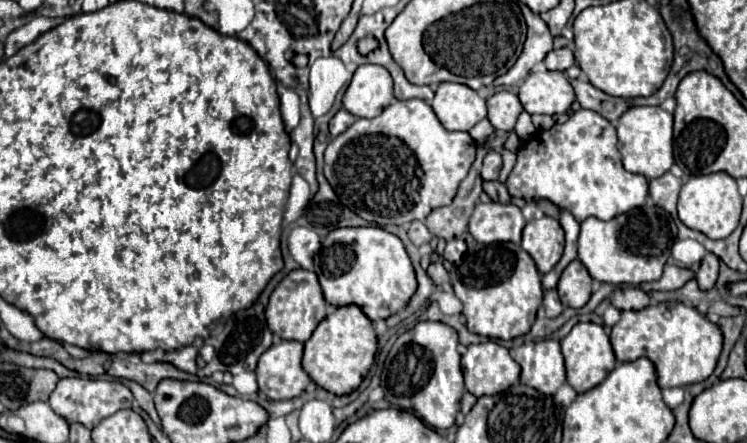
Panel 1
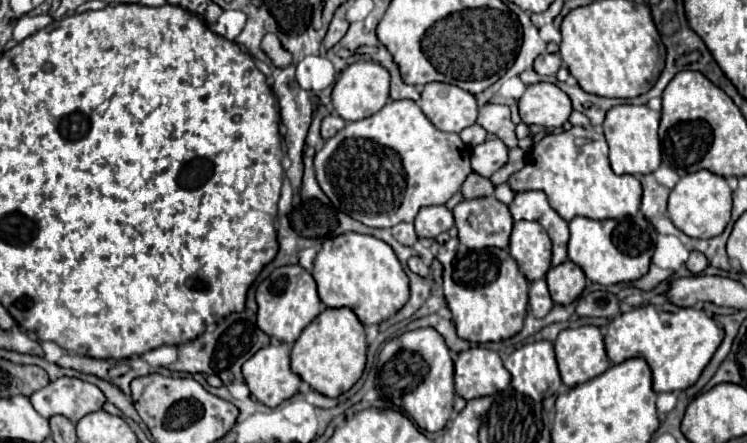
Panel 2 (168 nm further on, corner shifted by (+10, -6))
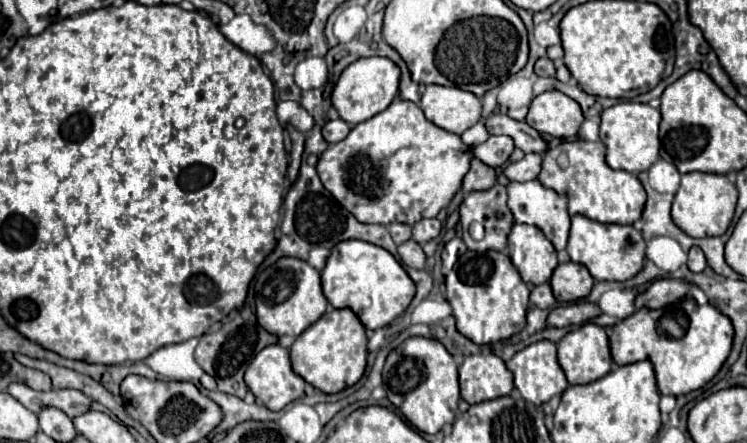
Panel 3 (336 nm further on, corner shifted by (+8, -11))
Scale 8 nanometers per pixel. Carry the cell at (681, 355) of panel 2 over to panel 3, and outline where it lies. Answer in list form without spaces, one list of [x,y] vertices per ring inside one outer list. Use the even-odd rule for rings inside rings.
[[[695,299],[669,307],[669,311],[651,311],[643,307],[613,325],[609,335],[611,357],[617,365],[629,365],[645,359],[651,361],[659,393],[675,397],[691,393],[713,379],[731,351],[731,341],[731,321],[713,305],[697,305]]]

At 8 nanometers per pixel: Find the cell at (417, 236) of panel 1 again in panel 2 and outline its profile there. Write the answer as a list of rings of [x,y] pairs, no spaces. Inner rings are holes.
[[[401,222],[401,224],[395,224],[391,228],[391,234],[397,242],[401,242],[403,246],[413,246],[417,242],[417,234],[415,234],[415,228],[413,224],[407,224],[407,222]]]

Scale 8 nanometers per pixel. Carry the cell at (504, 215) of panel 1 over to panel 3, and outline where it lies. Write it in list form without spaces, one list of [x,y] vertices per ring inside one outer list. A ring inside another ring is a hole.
[[[495,185],[487,191],[467,195],[459,207],[459,223],[463,227],[463,241],[471,251],[505,251],[507,235],[513,227],[513,215],[507,207],[507,187]],[[471,221],[483,223],[483,241],[473,241],[469,237],[467,227]]]

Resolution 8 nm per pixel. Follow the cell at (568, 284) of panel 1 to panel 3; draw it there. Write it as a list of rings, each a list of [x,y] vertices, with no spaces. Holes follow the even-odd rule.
[[[569,261],[569,263],[559,265],[553,271],[553,277],[549,283],[559,303],[571,303],[571,301],[585,299],[591,293],[593,277],[587,271],[587,267]]]

